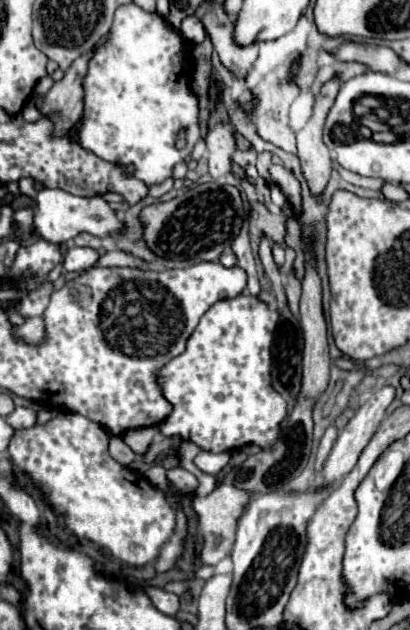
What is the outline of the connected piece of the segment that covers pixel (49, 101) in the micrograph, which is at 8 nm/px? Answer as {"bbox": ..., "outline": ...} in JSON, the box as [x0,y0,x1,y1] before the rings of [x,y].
{"bbox":[39,53,91,137],"outline":[[[83,53],[75,59],[65,77],[51,87],[39,105],[41,115],[53,121],[53,133],[57,137],[69,135],[83,113],[83,75],[87,73],[87,59],[91,59],[91,53]]]}

